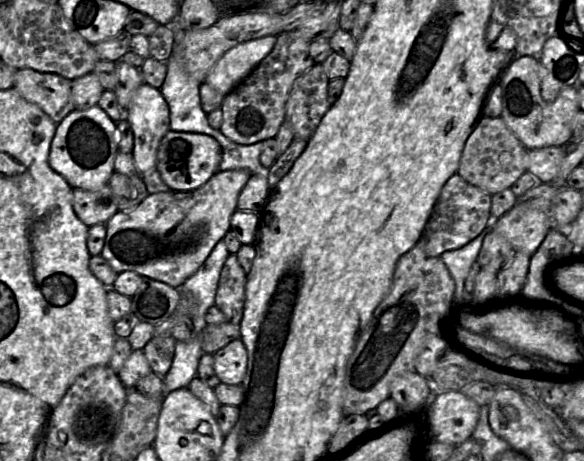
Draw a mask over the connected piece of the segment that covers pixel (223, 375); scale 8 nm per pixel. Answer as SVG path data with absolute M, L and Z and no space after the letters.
M235 339L213 354L214 370L220 381L240 385L247 370L247 349L241 339Z

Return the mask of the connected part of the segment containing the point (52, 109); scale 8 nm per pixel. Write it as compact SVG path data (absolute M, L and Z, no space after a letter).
M21 68L15 73L13 88L57 124L75 110L71 96L72 81L55 73Z

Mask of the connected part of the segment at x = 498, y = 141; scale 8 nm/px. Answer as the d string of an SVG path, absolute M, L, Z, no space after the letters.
M500 117L480 120L465 142L457 173L490 195L510 188L528 169L528 150Z

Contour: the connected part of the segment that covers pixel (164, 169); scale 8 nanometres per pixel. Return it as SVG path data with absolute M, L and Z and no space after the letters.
M170 130L158 146L155 169L170 190L192 191L201 187L218 172L221 158L221 147L213 137L199 133Z

